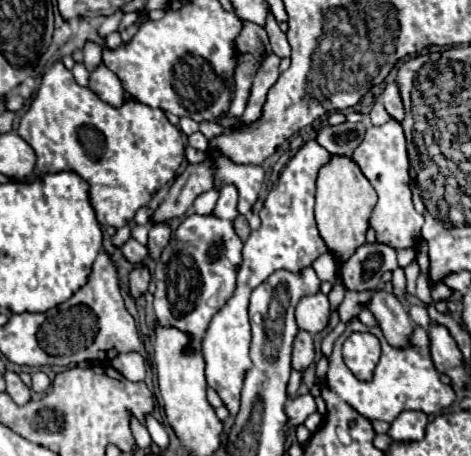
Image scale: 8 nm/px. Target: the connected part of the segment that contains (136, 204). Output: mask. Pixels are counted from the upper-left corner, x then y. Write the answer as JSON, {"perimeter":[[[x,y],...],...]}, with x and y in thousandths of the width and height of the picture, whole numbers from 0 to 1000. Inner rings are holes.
{"perimeter":[[[123,132],[89,167],[81,202],[55,250],[42,259],[38,298],[51,303],[76,333],[76,377],[127,377],[149,373],[166,382],[191,408],[191,447],[204,465],[212,491],[259,500],[280,487],[293,456],[310,452],[323,430],[361,395],[369,395],[382,355],[391,351],[391,311],[374,276],[352,263],[340,237],[318,237],[293,219],[268,219],[259,232],[242,237],[217,224],[191,193],[170,189],[153,158]]]}

